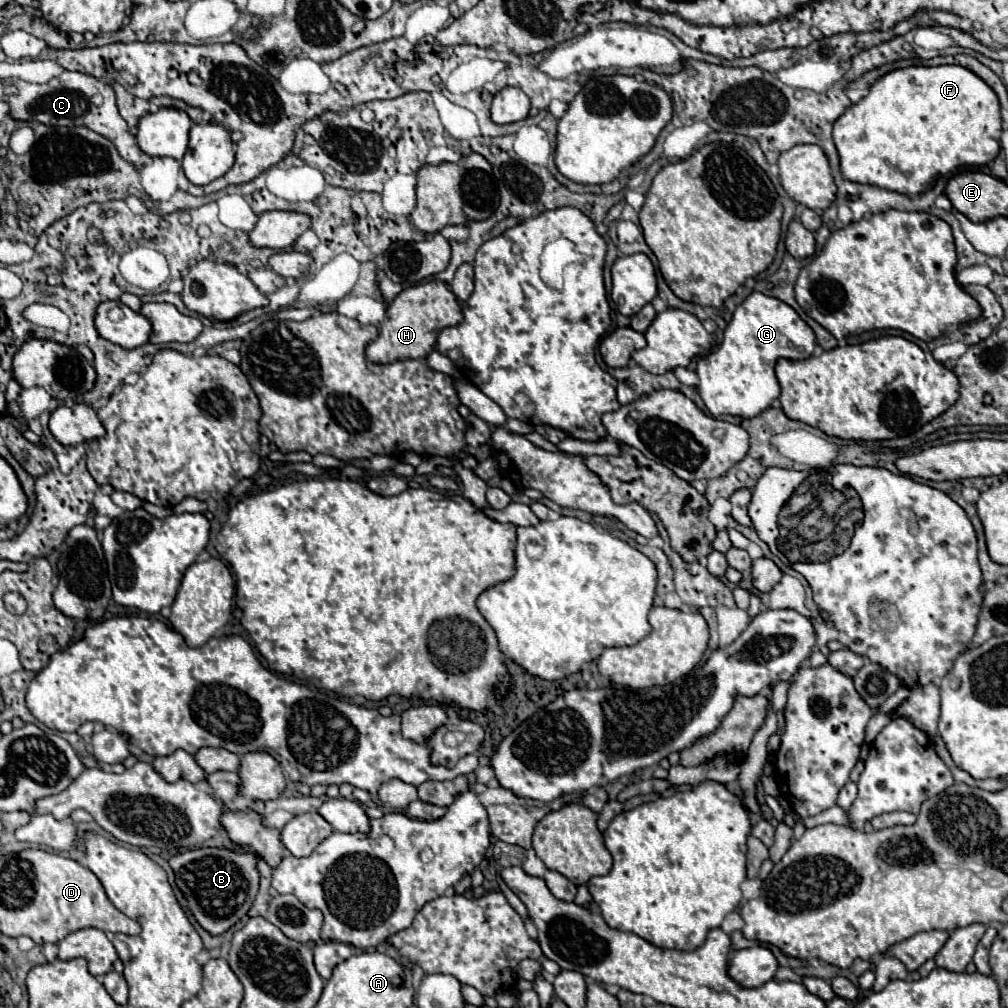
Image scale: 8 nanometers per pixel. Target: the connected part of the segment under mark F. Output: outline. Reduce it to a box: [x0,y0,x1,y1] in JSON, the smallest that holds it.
[833,66,1001,194]

